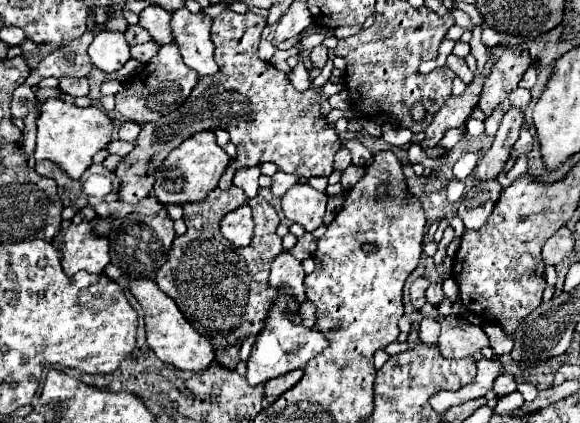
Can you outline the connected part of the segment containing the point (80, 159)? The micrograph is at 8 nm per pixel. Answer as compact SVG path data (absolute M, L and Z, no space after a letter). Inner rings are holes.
M46 99L42 103L36 125L38 125L38 139L34 151L36 161L48 159L56 163L72 179L80 179L82 173L92 165L94 153L98 153L112 141L112 119L106 111L98 107L80 109L60 99Z

